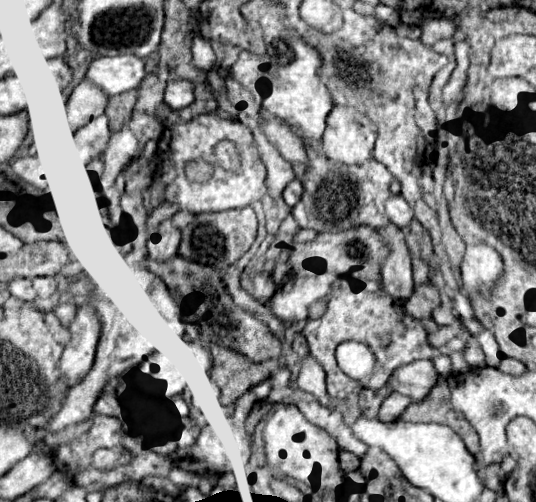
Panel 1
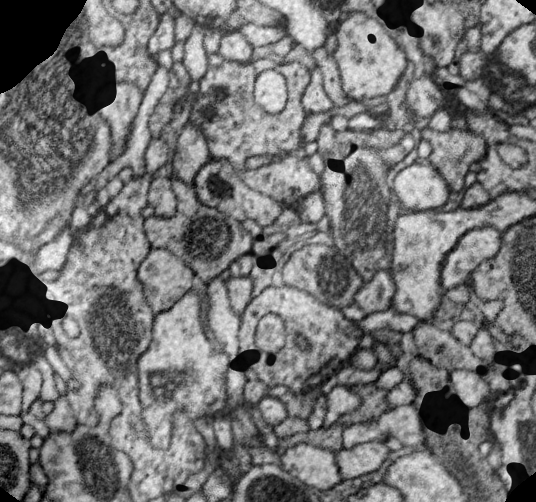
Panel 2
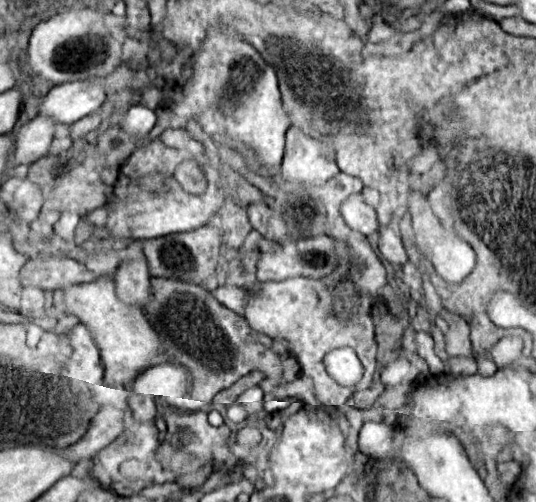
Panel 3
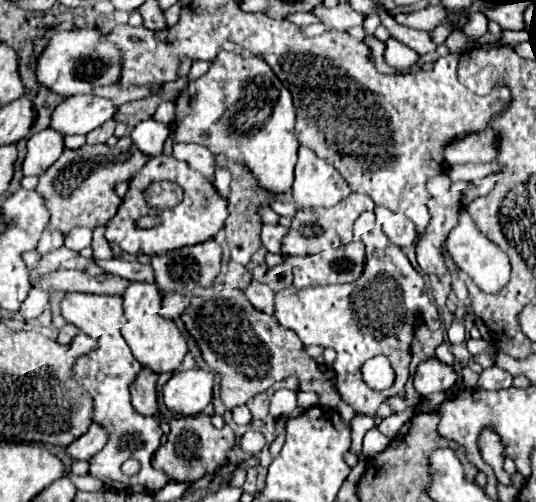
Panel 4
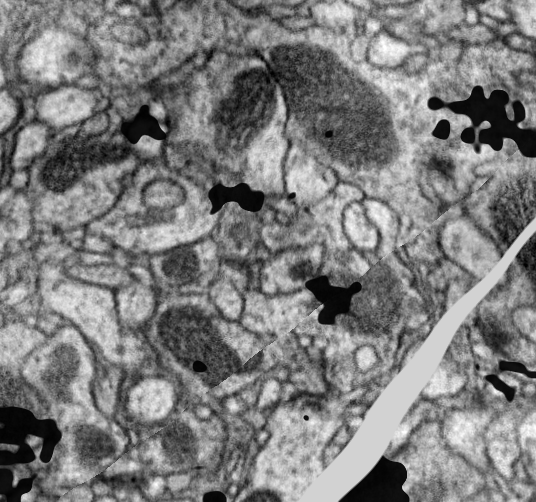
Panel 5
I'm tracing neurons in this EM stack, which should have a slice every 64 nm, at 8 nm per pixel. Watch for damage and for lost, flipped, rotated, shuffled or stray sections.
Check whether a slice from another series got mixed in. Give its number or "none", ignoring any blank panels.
none

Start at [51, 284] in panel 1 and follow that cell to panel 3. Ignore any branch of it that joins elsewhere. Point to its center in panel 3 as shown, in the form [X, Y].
[32, 299]

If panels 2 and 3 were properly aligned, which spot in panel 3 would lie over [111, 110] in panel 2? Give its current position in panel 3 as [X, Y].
[455, 252]

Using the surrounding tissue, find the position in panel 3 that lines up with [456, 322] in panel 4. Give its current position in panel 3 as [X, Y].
[421, 310]

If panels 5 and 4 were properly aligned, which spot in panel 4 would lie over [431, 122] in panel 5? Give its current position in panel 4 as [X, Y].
[438, 128]

